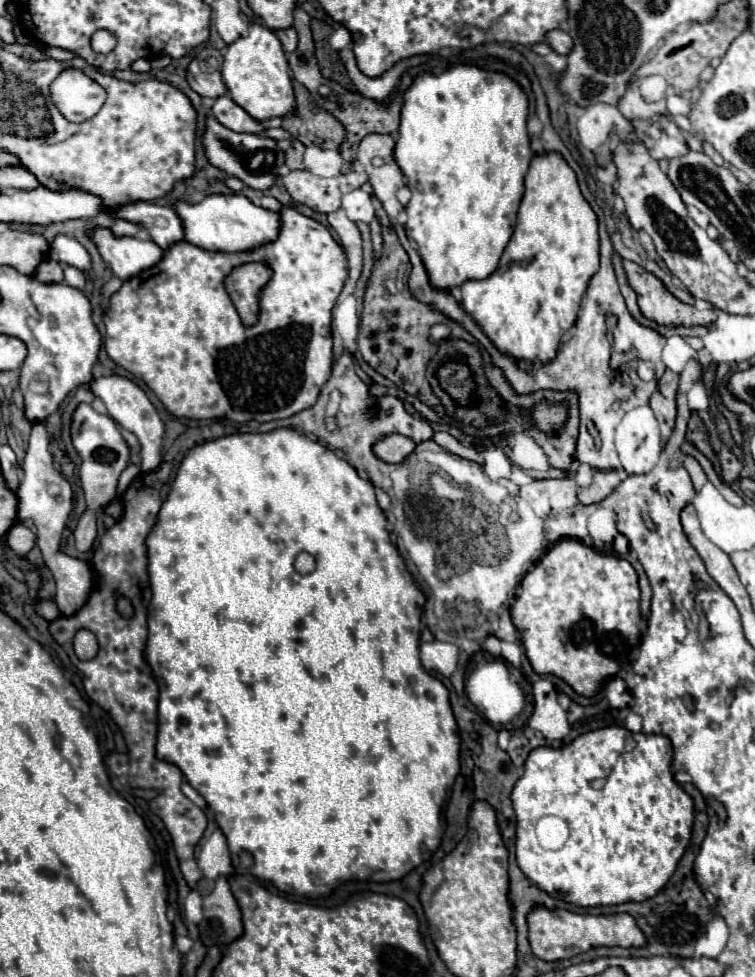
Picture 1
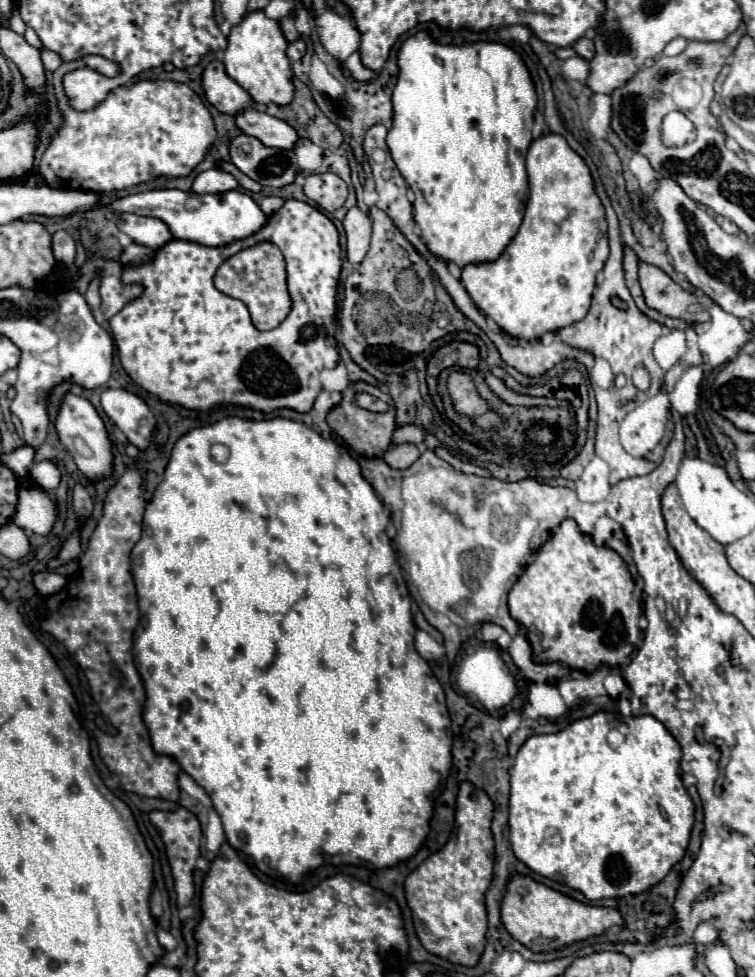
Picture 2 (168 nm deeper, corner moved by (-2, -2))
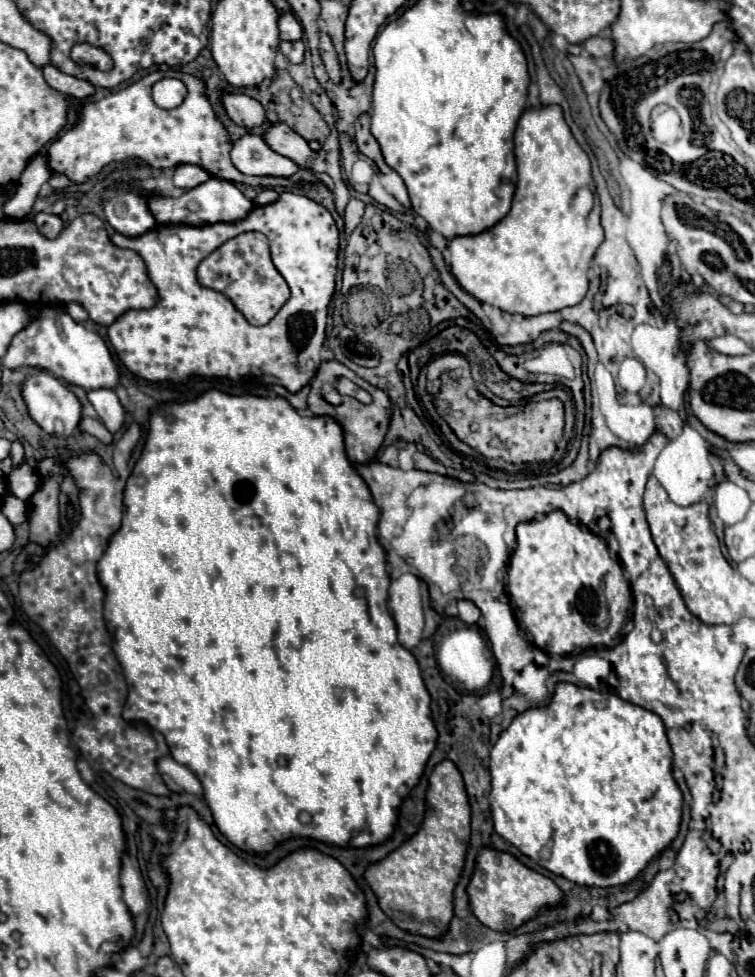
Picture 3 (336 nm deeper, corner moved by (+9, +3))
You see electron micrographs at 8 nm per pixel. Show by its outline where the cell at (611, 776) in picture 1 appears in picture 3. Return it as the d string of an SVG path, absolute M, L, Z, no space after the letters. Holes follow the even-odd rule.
M558 684L554 698L548 706L532 708L518 714L512 720L512 724L500 734L490 754L490 774L492 774L490 806L492 806L494 830L506 842L516 846L524 856L528 856L552 874L564 876L580 886L608 888L608 886L622 886L632 882L678 836L678 826L682 816L682 792L676 780L672 778L672 750L666 738L664 722L656 714L618 698L616 694L602 694L574 684Z

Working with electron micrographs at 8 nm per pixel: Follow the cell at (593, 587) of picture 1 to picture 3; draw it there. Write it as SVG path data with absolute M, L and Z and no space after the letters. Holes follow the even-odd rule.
M560 510L532 522L518 524L516 536L516 550L506 576L506 592L510 596L514 616L530 642L550 656L574 654L574 650L588 650L596 646L612 648L620 638L620 630L628 622L632 594L620 564L610 558L606 542L590 530L572 524Z

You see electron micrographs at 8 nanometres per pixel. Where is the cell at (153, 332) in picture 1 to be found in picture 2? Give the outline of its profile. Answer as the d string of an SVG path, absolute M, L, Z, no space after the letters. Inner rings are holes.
M297 199L285 201L285 205L275 211L257 233L225 247L205 247L193 241L171 239L159 247L149 261L141 265L125 265L123 269L123 283L139 283L145 291L109 321L121 365L145 391L157 395L161 401L177 403L187 409L209 409L219 403L233 403L263 413L281 407L301 413L309 411L321 391L319 373L337 367L339 361L339 353L335 351L335 295L341 263L339 231L333 221L317 207ZM263 241L271 241L283 251L287 261L287 287L293 301L287 319L271 331L259 331L251 323L245 303L223 295L213 285L213 275L223 261L241 249Z

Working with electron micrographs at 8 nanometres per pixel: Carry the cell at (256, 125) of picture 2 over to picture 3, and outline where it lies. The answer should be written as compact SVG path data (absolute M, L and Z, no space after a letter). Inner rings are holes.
M276 122L276 124L270 124L264 132L264 142L276 150L278 154L282 156L288 156L290 160L294 162L300 162L302 166L308 164L310 160L310 154L312 150L308 148L308 142L298 136L290 126L286 126L284 122Z

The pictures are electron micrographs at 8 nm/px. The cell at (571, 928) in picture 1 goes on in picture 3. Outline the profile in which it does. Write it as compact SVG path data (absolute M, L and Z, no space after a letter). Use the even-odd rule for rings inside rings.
M484 848L478 854L478 872L480 882L474 884L476 888L470 888L470 906L476 918L498 932L514 932L528 920L536 918L542 908L548 904L562 904L564 894L562 890L546 876L526 868L522 862L518 862L514 856L506 852L496 852L490 848Z

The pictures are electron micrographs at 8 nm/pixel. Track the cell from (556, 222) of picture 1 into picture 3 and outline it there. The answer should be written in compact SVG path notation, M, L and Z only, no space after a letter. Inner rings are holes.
M540 106L540 108L530 108L530 110L526 110L526 112L522 114L520 122L518 122L514 142L516 142L518 186L516 186L512 210L510 210L510 214L508 214L504 220L500 220L494 228L490 228L490 230L486 230L486 232L482 232L482 234L476 234L476 236L454 238L452 242L448 242L448 250L450 250L450 270L452 270L452 274L456 276L458 284L460 284L468 294L472 294L476 300L480 300L480 302L484 302L484 304L490 304L490 306L496 306L496 308L500 308L502 312L508 312L508 314L540 316L540 314L558 312L558 310L562 310L562 308L566 308L566 306L576 306L578 302L582 302L582 298L586 296L586 290L588 290L586 272L588 272L588 268L590 268L590 260L592 260L596 248L598 248L600 242L604 240L604 232L602 232L602 226L600 226L598 216L592 216L592 210L594 210L594 182L592 182L592 174L590 174L590 160L588 160L586 152L578 146L578 142L572 138L570 128L568 128L568 124L564 122L562 108L560 108L560 106Z

